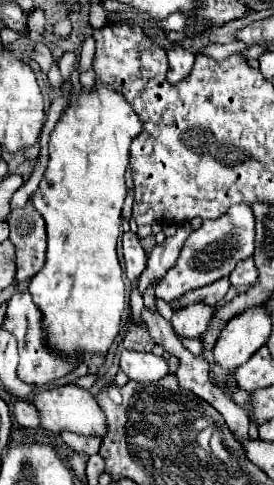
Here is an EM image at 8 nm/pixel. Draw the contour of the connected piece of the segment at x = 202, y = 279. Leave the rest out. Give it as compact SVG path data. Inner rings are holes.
M246 203L232 205L224 215L218 219L208 219L202 223L200 229L192 231L186 239L186 245L182 247L182 253L178 261L174 263L174 269L162 277L162 281L156 285L156 295L164 301L172 303L176 297L182 297L184 293L210 285L212 281L218 281L232 273L238 261L252 257L254 253L254 213L252 207ZM210 249L210 255L204 251Z

